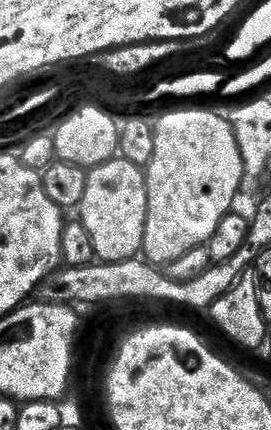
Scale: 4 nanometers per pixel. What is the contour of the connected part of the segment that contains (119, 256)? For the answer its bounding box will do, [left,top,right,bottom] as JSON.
[77,156,147,262]

